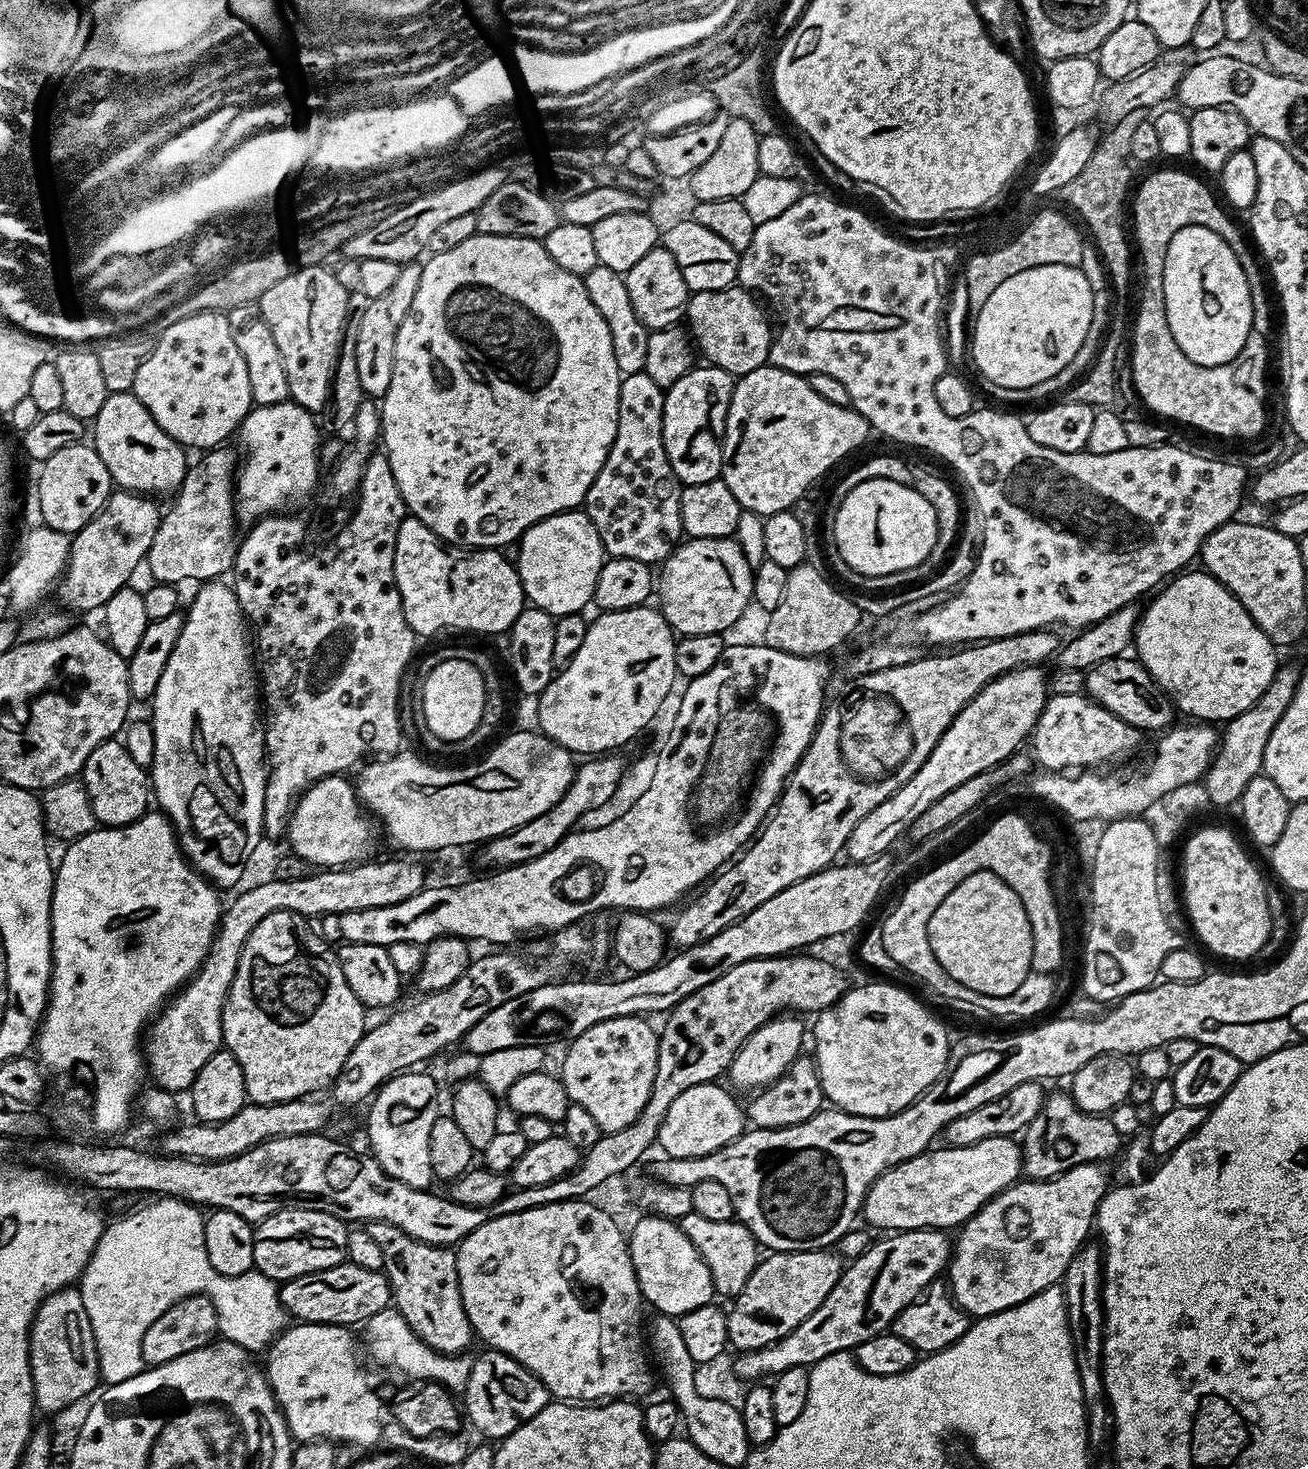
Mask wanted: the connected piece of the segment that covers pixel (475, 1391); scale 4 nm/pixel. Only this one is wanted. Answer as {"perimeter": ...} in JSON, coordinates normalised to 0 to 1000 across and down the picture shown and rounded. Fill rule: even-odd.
{"perimeter":[[[370,919],[367,924],[361,926],[361,932],[353,948],[353,958],[356,967],[362,969],[370,978],[374,978],[377,982],[381,982],[389,978],[396,971],[399,971],[408,963],[411,963],[420,954],[420,951],[416,941],[405,933],[402,933],[395,926],[378,919]]]}

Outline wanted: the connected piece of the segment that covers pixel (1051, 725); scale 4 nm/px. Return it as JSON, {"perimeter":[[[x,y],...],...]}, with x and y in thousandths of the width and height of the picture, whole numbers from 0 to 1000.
{"perimeter":[[[805,473],[799,479],[792,492],[792,496],[787,502],[787,509],[791,513],[791,519],[796,523],[813,526],[814,524],[838,524],[840,520],[850,521],[852,517],[862,515],[872,506],[872,496],[858,491],[849,483],[838,479],[831,473]]]}

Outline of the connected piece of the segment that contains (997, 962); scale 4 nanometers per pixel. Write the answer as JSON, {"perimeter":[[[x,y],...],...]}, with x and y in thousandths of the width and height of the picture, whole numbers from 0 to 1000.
{"perimeter":[[[745,594],[732,600],[732,603],[729,603],[729,606],[719,613],[717,619],[714,619],[709,638],[714,652],[717,652],[720,660],[723,660],[729,668],[735,668],[735,671],[752,678],[774,678],[789,662],[787,625],[784,625],[784,619],[778,609],[775,609],[775,606],[772,606],[772,603],[769,603],[769,600],[759,594]]]}

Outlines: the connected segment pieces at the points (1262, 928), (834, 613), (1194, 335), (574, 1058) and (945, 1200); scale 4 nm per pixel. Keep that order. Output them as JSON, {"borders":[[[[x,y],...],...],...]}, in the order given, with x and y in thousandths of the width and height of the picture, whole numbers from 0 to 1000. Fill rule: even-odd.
{"borders":[[[[917,564],[905,575],[905,615],[911,626],[914,637],[927,648],[940,651],[942,654],[951,654],[966,646],[972,632],[971,619],[968,614],[969,604],[960,592],[960,588],[951,581],[951,577],[936,564]]],[[[620,383],[603,387],[600,403],[593,415],[589,416],[589,427],[584,438],[592,442],[608,447],[626,447],[636,444],[659,423],[651,405],[641,403]]],[[[911,152],[898,159],[891,170],[890,199],[894,227],[898,227],[898,233],[901,233],[904,241],[914,248],[927,251],[940,246],[950,238],[953,230],[958,228],[956,196],[953,187],[950,187],[950,181],[946,181],[943,170],[940,170],[934,161],[920,152]]],[[[473,692],[472,693],[464,694],[462,696],[455,696],[454,698],[448,701],[443,705],[440,706],[435,711],[437,711],[431,719],[427,733],[433,743],[433,746],[437,751],[446,753],[450,758],[453,759],[454,764],[456,764],[459,771],[472,771],[472,769],[478,769],[482,764],[486,763],[491,756],[496,749],[497,742],[499,741],[500,731],[502,730],[502,712],[504,711],[504,703],[498,700],[495,694],[488,692]]],[[[774,774],[751,775],[751,777],[742,780],[721,781],[713,781],[677,796],[662,813],[660,833],[667,837],[677,836],[675,838],[679,840],[703,836],[731,837],[757,816],[781,803],[783,786]]]]}

